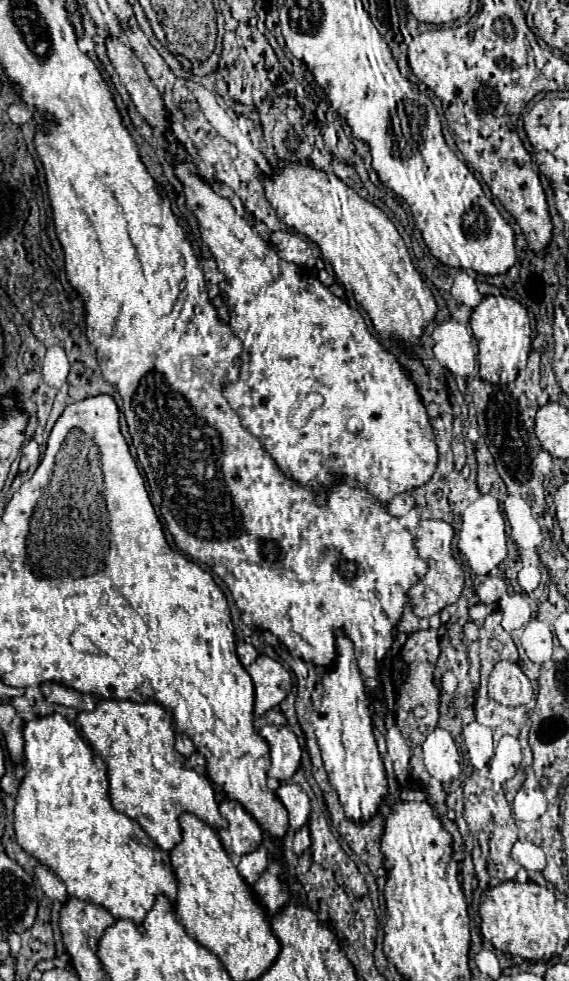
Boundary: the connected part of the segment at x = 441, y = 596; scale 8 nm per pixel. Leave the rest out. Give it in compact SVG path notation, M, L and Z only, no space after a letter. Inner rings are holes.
M419 520L417 528L411 530L417 554L421 556L421 560L427 562L427 574L409 588L407 596L409 596L409 604L415 612L417 618L429 618L433 614L439 614L445 606L457 602L457 598L461 596L463 590L463 570L461 566L455 562L453 558L453 550L451 550L451 540L453 540L453 528L451 524L443 522L443 520Z

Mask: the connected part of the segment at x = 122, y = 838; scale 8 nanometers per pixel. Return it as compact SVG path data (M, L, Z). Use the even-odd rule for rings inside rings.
M51 714L27 722L23 734L27 772L15 798L15 834L19 846L51 868L65 882L71 898L99 904L117 920L133 920L135 924L141 924L159 894L167 896L171 904L175 904L177 880L173 876L169 854L155 842L151 846L151 838L137 820L111 806L107 766L101 756L93 754L79 730L61 714Z

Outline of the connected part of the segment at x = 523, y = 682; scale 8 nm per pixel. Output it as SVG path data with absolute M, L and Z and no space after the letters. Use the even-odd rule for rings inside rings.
M497 662L489 676L489 696L503 706L523 706L533 698L533 688L519 664Z

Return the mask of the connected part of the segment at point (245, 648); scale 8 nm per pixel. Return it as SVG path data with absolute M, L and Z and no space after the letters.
M242 642L236 647L237 656L244 667L249 666L258 657L259 653L252 644Z

